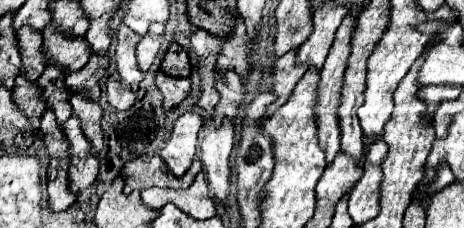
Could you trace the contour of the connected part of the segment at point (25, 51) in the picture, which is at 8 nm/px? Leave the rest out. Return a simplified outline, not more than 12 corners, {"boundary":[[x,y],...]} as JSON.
{"boundary":[[20,28],[22,70],[28,80],[38,80],[46,68],[42,32]]}

